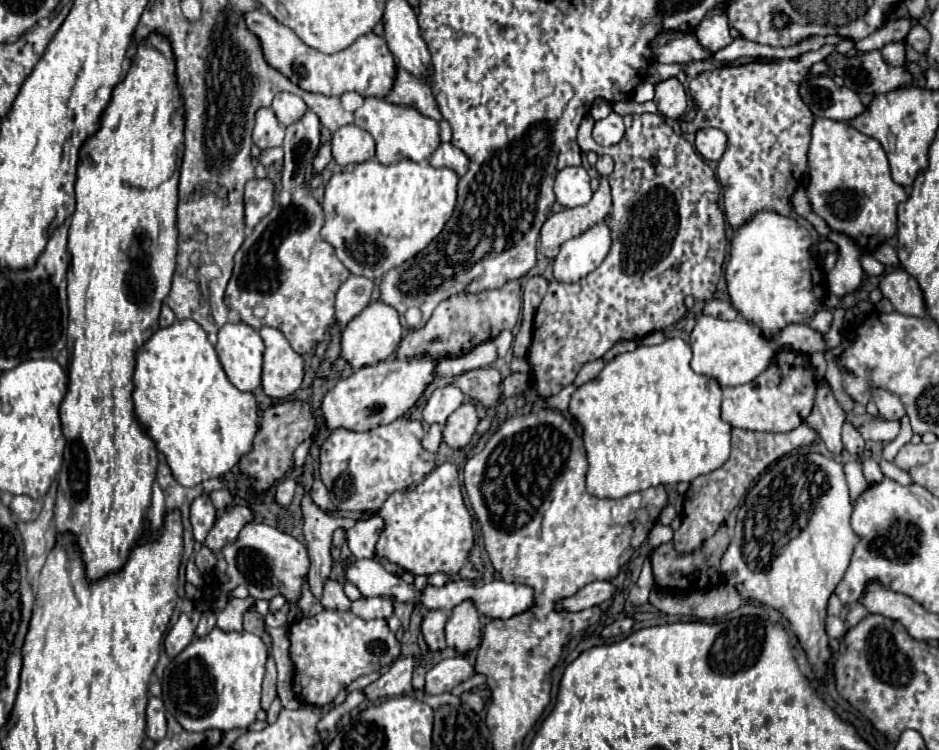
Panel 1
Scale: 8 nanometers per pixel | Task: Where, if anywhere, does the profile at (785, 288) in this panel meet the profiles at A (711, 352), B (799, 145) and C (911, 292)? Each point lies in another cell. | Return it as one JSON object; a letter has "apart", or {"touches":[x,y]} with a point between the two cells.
{"A":{"touches":[755,326]},"B":{"touches":[757,213]},"C":"apart"}

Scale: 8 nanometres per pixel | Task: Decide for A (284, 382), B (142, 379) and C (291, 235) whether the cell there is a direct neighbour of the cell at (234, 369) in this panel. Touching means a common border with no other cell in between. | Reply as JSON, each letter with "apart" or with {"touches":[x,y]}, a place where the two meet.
{"A":{"touches":[262,356]},"B":{"touches":[227,375]},"C":{"touches":[249,325]}}

